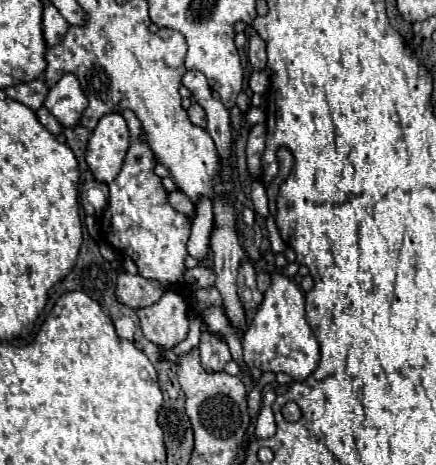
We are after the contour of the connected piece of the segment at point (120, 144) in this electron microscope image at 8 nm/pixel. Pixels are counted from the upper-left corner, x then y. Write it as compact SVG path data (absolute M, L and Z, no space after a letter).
M116 112L102 116L86 146L86 164L98 182L108 184L118 176L128 146L126 120Z

